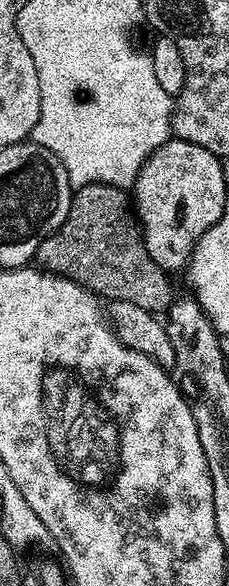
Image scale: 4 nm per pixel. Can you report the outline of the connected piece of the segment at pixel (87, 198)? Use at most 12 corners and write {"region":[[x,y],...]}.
{"region":[[75,189],[56,270],[105,301],[167,313],[129,193]]}

